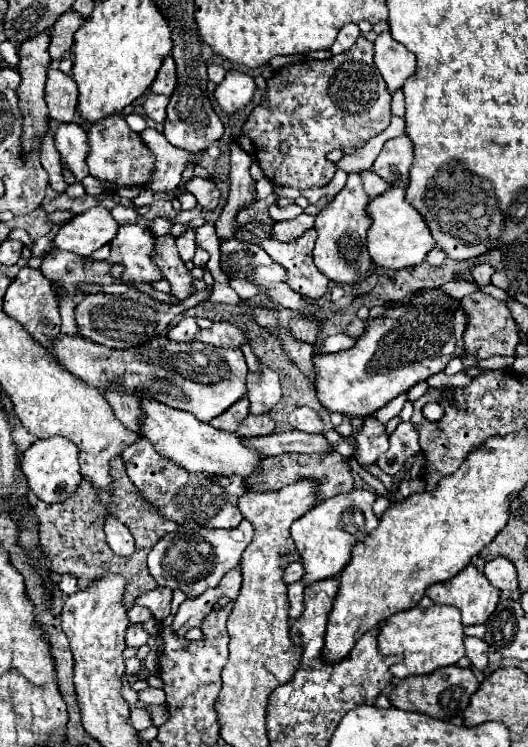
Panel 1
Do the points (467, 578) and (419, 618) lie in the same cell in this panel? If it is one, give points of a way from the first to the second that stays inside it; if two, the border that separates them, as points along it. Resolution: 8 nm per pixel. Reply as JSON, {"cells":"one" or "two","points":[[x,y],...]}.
{"cells":"two","points":[[435,604],[445,606],[453,605],[454,607],[457,607],[461,613],[462,623],[465,626]]}

